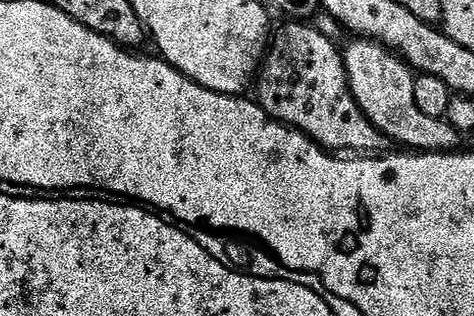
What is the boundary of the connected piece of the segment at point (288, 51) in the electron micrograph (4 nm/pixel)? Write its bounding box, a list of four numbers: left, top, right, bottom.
[254,21,386,153]

